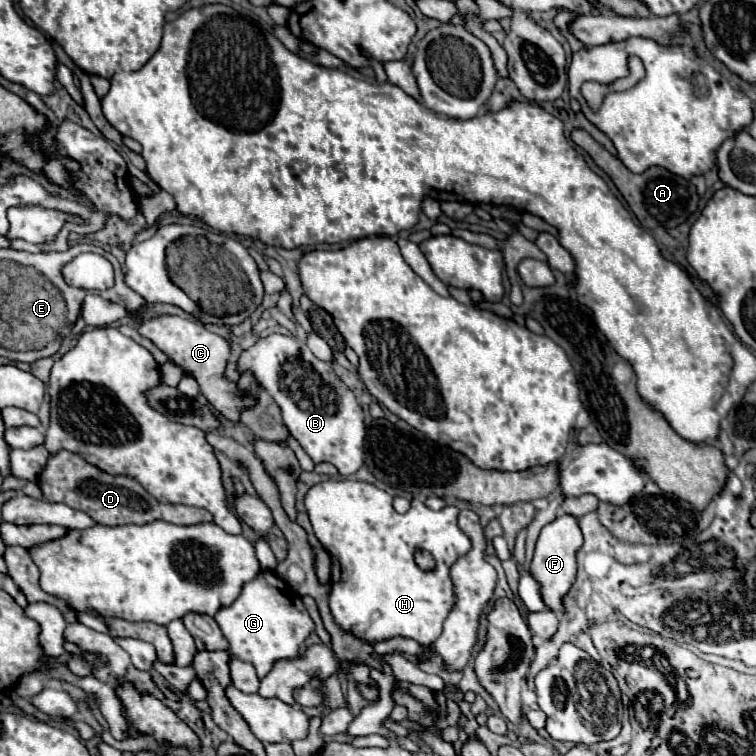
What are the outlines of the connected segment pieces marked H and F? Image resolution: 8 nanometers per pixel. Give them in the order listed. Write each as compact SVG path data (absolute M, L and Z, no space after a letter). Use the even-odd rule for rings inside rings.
M324 481L314 485L306 493L306 509L308 517L312 521L314 533L324 543L324 547L330 553L332 559L332 589L330 589L330 609L332 613L344 613L340 609L354 609L358 605L352 605L352 601L362 597L362 607L366 611L378 611L378 619L370 623L370 627L364 631L364 635L357 636L366 639L368 643L376 643L394 635L412 637L424 647L434 643L438 635L442 633L442 623L446 621L448 613L456 605L456 593L454 583L450 579L450 567L470 551L472 543L470 539L460 531L456 525L458 509L456 507L444 507L440 511L432 511L424 505L420 499L412 499L412 507L408 513L400 515L392 507L392 497L386 495L386 491L360 481ZM416 549L428 551L436 567L434 569L420 569L414 561Z
M560 515L540 531L540 537L536 543L536 553L534 553L534 559L530 565L530 573L534 573L534 577L542 585L542 597L544 597L546 607L556 613L562 611L562 597L574 583L576 553L580 551L582 543L584 543L582 529L574 515Z

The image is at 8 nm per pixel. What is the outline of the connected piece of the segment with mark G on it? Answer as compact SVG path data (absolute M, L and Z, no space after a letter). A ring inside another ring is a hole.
M262 569L252 581L248 581L242 587L240 597L230 607L222 607L214 619L230 641L230 653L252 663L260 679L268 675L276 659L298 657L300 645L314 631L314 621L310 619L300 595L294 595L294 591L268 569Z

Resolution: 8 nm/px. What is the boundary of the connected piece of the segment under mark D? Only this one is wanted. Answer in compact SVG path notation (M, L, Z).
M66 449L58 451L56 455L50 455L38 483L44 493L44 499L54 501L54 503L64 503L68 507L84 511L100 525L112 525L112 527L128 525L128 523L142 525L154 519L164 519L176 525L194 525L194 523L212 521L212 515L206 509L160 503L152 495L148 495L146 489L138 481L124 477L124 475L108 475L102 469L86 463L80 455L66 451Z

